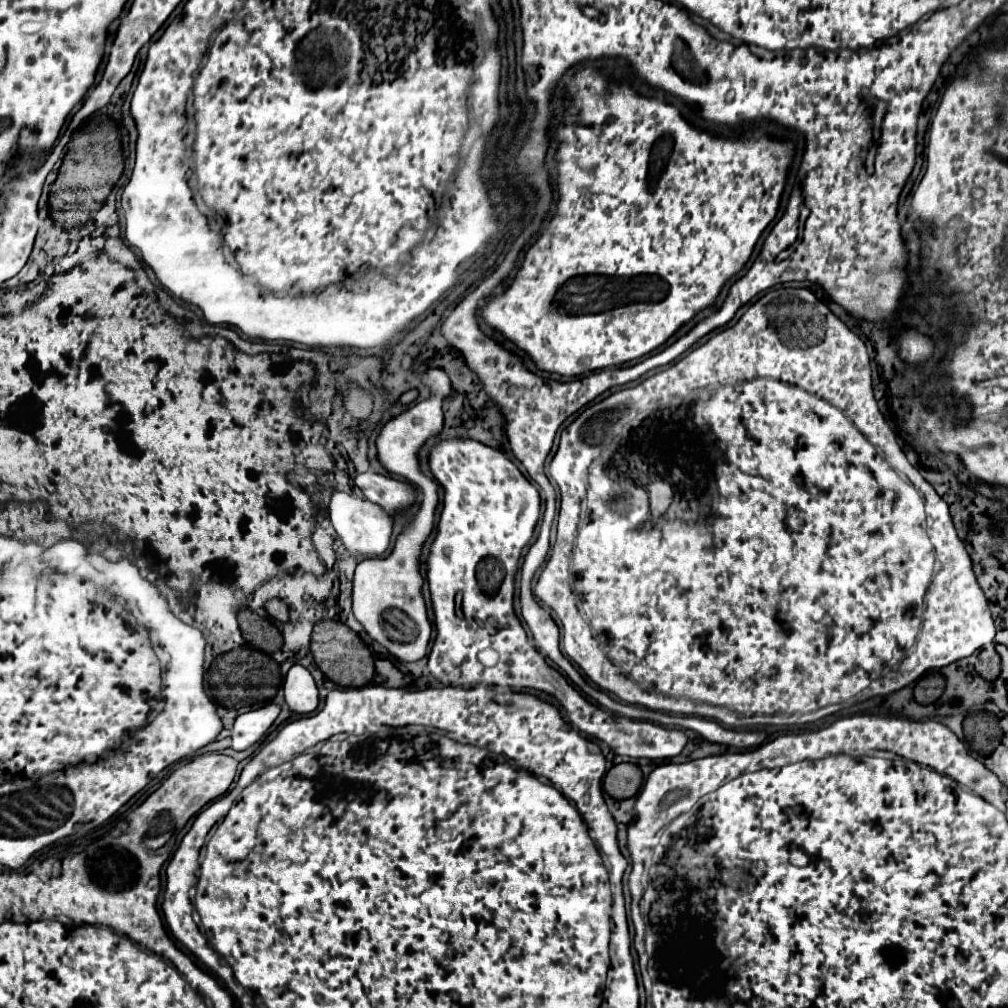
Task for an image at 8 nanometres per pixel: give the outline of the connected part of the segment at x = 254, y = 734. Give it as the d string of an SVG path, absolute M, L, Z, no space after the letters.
M267 703L259 709L239 715L233 725L233 735L231 735L233 745L231 747L235 751L245 751L253 743L257 743L265 735L265 731L271 727L271 723L277 719L279 711L281 707L277 703Z

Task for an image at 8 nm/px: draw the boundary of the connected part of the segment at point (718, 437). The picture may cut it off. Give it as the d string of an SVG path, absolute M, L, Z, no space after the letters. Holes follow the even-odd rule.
M777 287L767 291L741 315L733 327L713 335L707 343L681 357L671 369L658 372L633 388L616 391L611 397L587 407L567 429L563 429L559 449L549 465L549 475L559 485L561 507L557 521L557 541L535 585L535 596L550 610L551 617L559 626L567 657L579 665L598 688L609 691L624 703L643 705L653 711L675 715L709 717L727 727L796 726L839 712L851 705L851 701L848 701L851 697L855 699L853 705L875 695L897 691L917 681L927 671L941 669L957 659L969 657L973 651L995 639L993 615L989 613L989 605L985 605L985 593L981 593L981 587L975 579L971 557L955 533L947 503L935 493L931 483L925 481L920 469L907 461L895 439L895 433L885 423L877 407L865 343L851 329L847 329L847 325L835 317L829 307L821 303L809 289ZM783 341L797 341L801 349L787 347ZM615 409L623 411L619 419L615 423L605 421L605 417L609 417ZM687 427L693 427L693 441L689 443L685 441ZM605 653L611 663L621 667L623 673L605 661ZM897 665L913 667L917 671L897 669Z

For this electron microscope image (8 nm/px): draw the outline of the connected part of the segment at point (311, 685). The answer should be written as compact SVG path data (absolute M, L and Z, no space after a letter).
M293 665L285 677L285 701L291 711L295 713L311 713L319 705L319 693L311 673L301 667Z

